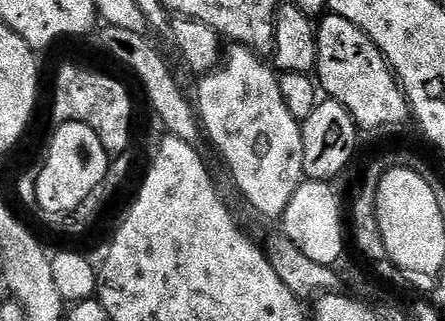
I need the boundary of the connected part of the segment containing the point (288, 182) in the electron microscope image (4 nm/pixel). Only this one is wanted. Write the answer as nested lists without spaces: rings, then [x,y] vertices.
[[[232,44],[226,50],[225,56],[218,69],[214,69],[212,73],[202,74],[198,78],[199,81],[199,101],[197,97],[197,112],[204,128],[206,136],[211,137],[213,144],[219,148],[219,153],[223,156],[225,164],[231,168],[231,177],[235,180],[235,185],[239,188],[239,193],[260,213],[263,217],[275,217],[275,219],[282,218],[283,212],[289,207],[289,199],[293,199],[293,195],[297,195],[297,191],[303,186],[305,180],[303,176],[303,160],[305,159],[305,147],[303,146],[303,127],[301,122],[289,115],[289,107],[285,107],[285,98],[281,95],[281,83],[279,82],[280,74],[276,72],[270,64],[267,65],[262,56],[256,53],[254,49],[247,49],[243,45]]]

